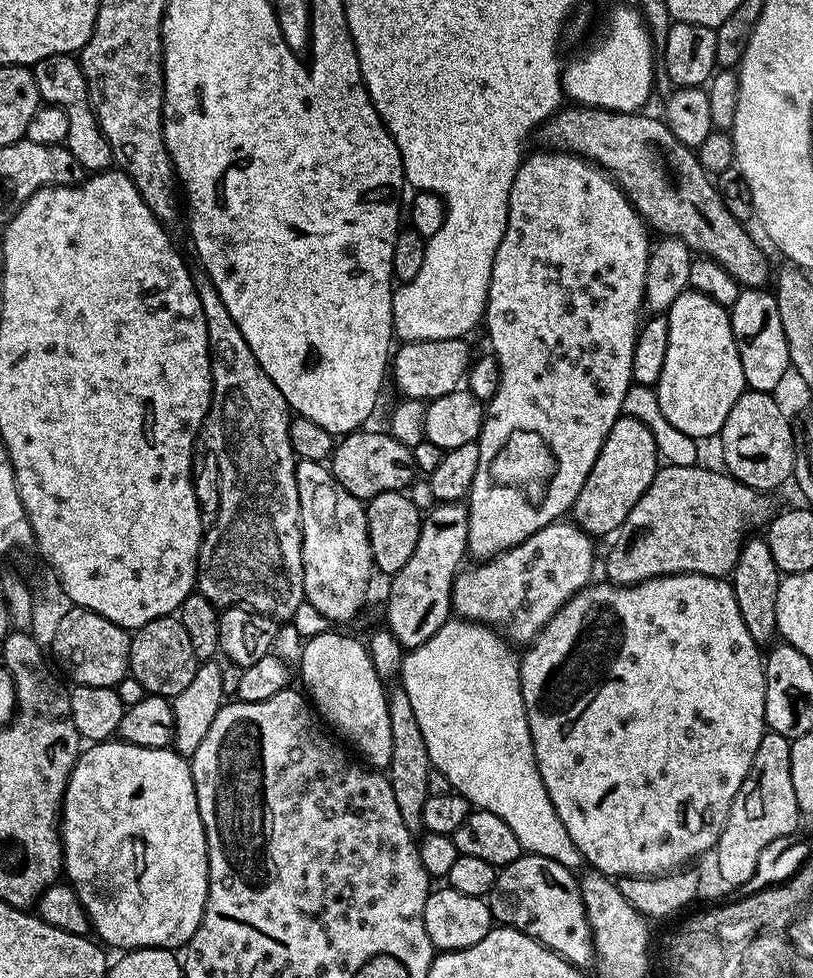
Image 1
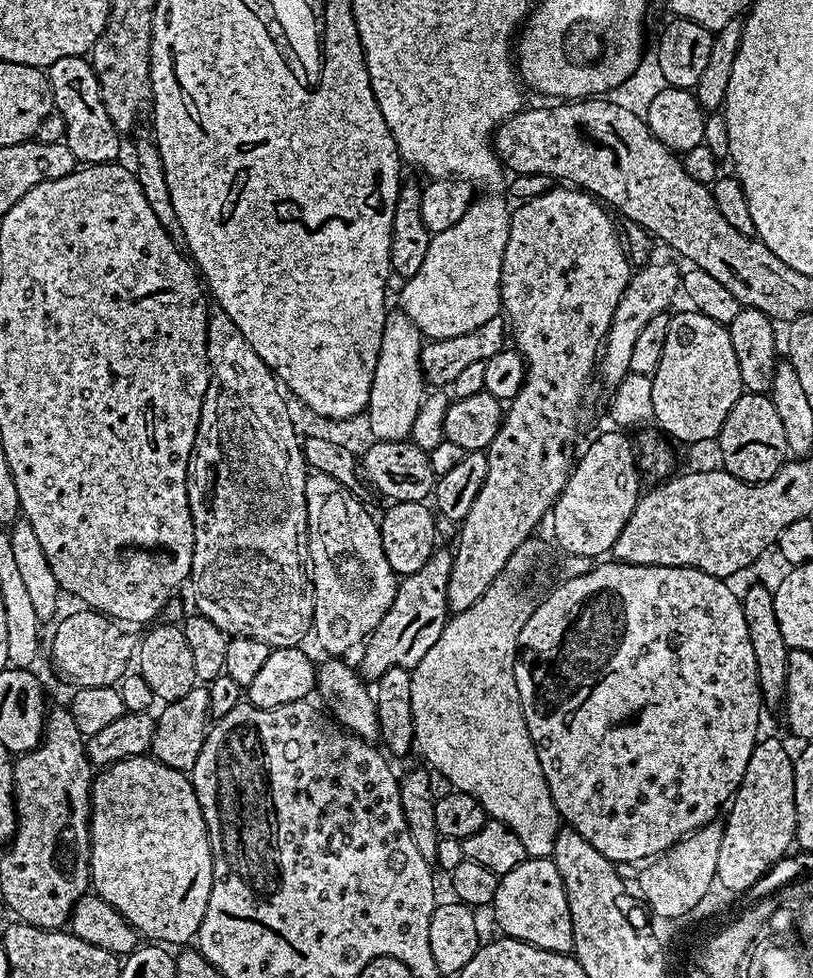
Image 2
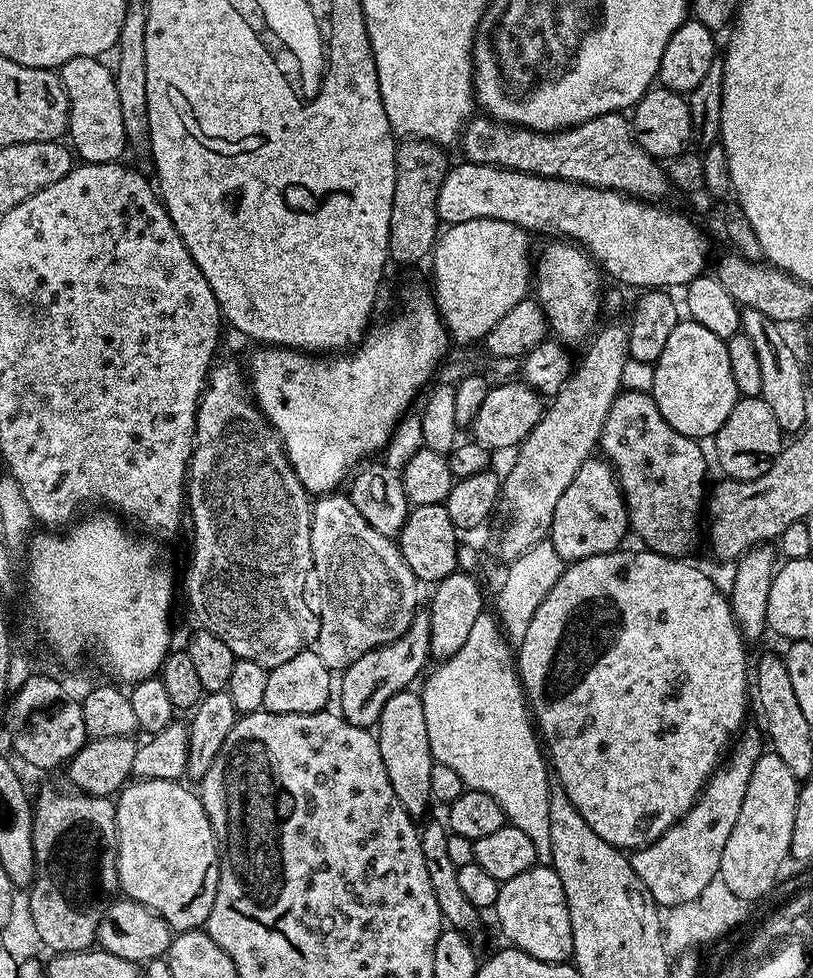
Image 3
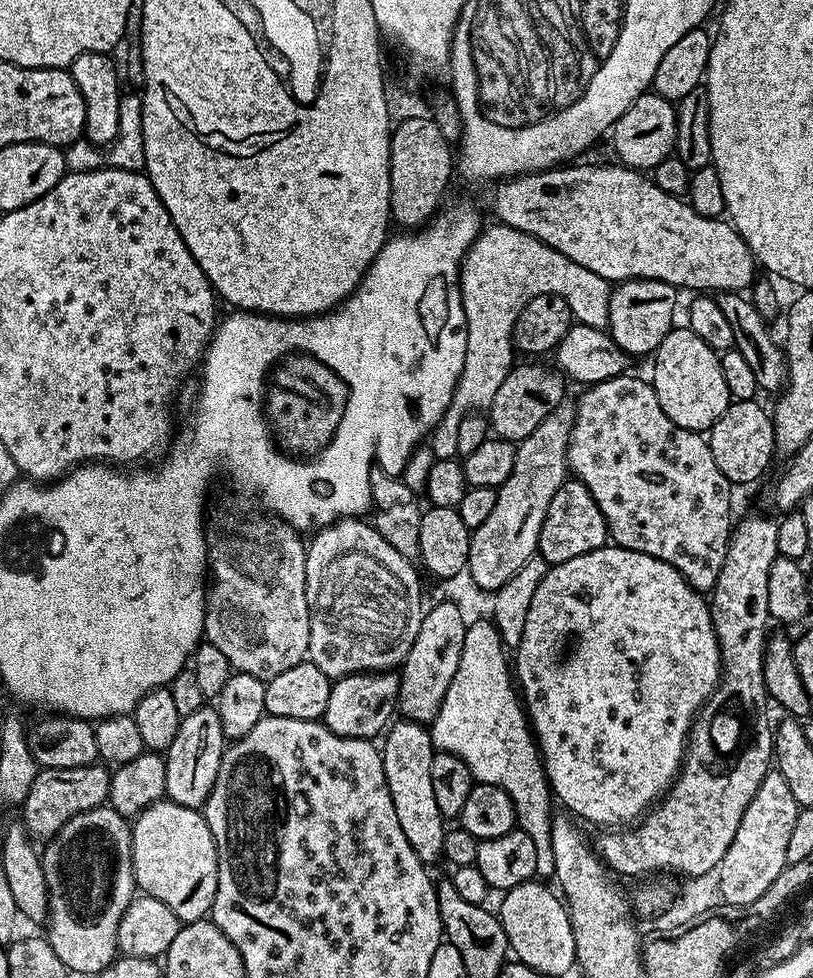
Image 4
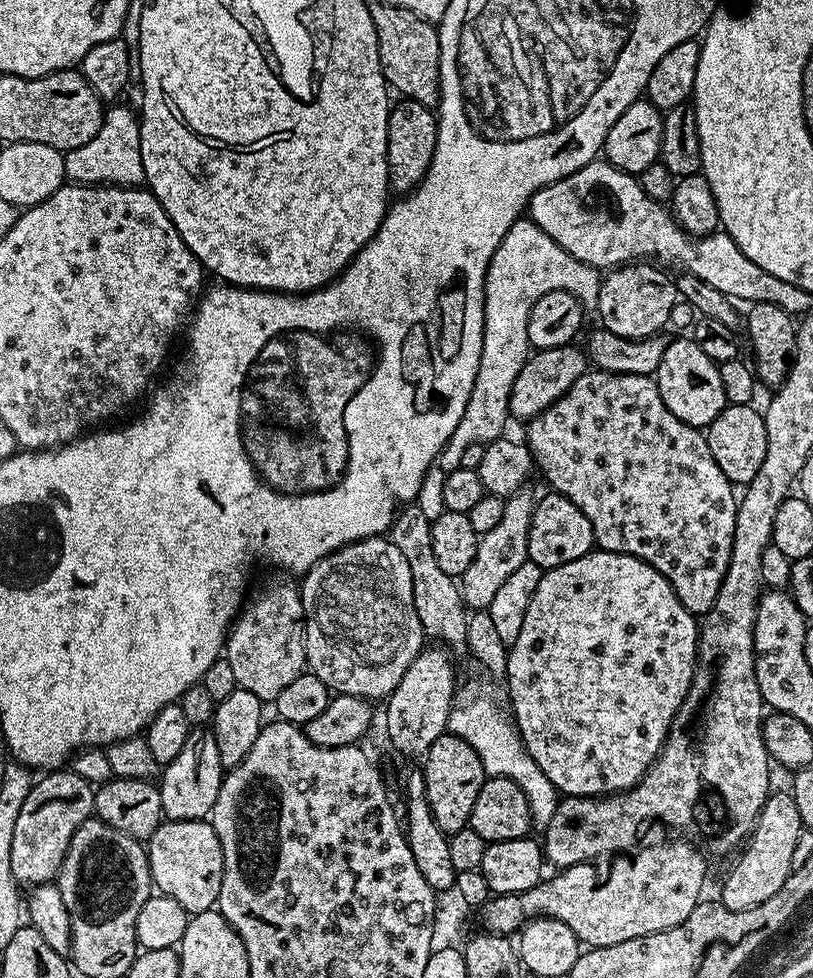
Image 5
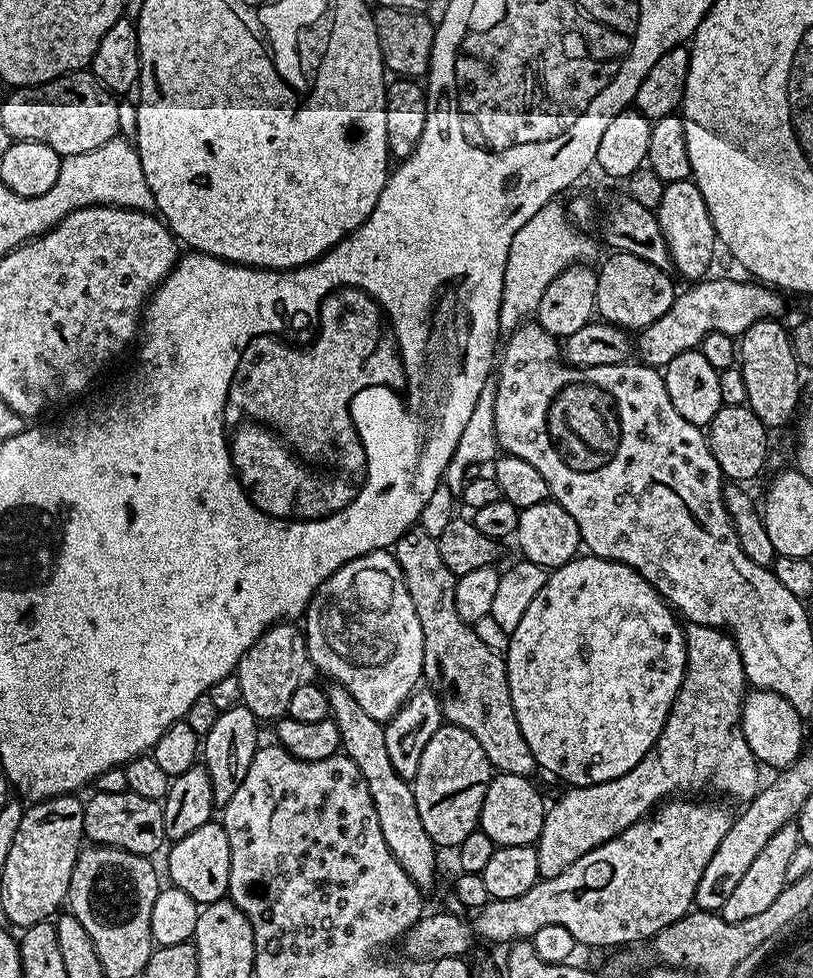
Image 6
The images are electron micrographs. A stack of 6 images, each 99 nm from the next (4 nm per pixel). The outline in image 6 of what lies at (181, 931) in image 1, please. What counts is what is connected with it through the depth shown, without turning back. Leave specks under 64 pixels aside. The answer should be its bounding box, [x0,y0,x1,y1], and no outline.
[167,822,230,906]

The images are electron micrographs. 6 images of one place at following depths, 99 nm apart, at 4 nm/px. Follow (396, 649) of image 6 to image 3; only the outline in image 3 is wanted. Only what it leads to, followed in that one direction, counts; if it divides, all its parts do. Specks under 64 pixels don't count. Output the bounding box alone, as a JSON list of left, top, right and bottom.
[311,492,419,672]

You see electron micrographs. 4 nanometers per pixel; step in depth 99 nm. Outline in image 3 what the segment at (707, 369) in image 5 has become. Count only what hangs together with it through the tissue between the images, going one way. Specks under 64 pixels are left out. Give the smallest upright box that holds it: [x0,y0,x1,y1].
[650,318,738,438]

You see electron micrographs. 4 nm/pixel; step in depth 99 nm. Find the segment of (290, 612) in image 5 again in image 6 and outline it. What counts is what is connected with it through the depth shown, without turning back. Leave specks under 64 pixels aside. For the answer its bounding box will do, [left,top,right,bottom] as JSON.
[234,622,310,722]

